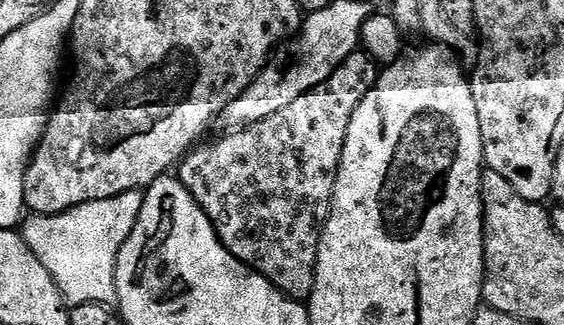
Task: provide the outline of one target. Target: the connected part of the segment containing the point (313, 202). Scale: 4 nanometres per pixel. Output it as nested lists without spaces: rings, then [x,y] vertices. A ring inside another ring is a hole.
[[[363,51],[351,53],[336,68],[334,75],[330,75],[330,79],[326,79],[326,83],[318,83],[318,87],[314,87],[314,91],[306,91],[306,95],[294,99],[294,103],[289,103],[283,111],[277,111],[275,115],[269,115],[267,119],[247,125],[245,129],[225,132],[220,135],[224,137],[218,138],[217,141],[205,140],[185,153],[179,162],[178,176],[181,183],[186,187],[186,191],[190,191],[190,195],[194,195],[194,199],[202,207],[202,211],[206,211],[218,239],[228,248],[230,255],[234,255],[243,265],[251,267],[254,272],[263,275],[270,284],[277,285],[286,296],[292,297],[296,301],[307,302],[308,298],[312,296],[312,288],[316,282],[320,232],[324,230],[324,224],[328,222],[328,212],[332,209],[332,196],[336,186],[338,167],[342,159],[342,147],[346,147],[346,131],[350,131],[350,119],[354,119],[354,111],[358,111],[358,103],[362,103],[362,99],[366,99],[366,95],[375,87],[381,72],[381,66],[377,65],[375,59],[368,56],[367,53]]]

